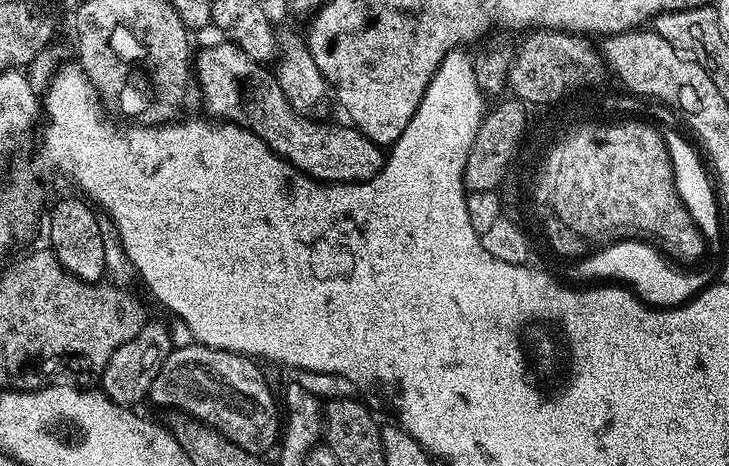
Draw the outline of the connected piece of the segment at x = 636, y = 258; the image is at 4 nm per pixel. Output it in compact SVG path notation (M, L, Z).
M633 240L631 244L612 248L612 251L604 252L604 255L589 260L579 269L579 273L583 273L584 276L592 276L593 273L626 275L649 300L660 301L660 303L666 303L669 308L675 308L681 304L687 304L696 293L704 291L709 283L706 273L683 272L680 268L683 267L677 266L669 257L657 251L651 243Z

